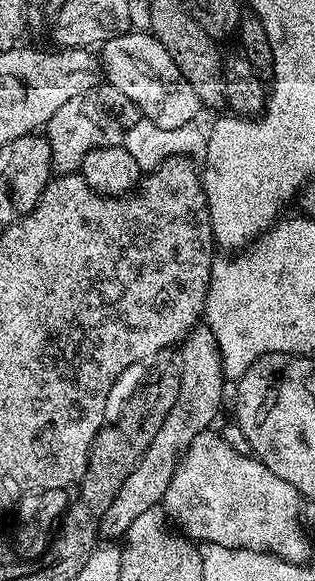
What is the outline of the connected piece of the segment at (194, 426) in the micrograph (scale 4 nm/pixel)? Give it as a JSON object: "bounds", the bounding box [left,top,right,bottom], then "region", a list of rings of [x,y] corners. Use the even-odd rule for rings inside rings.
{"bounds":[100,323,222,539],"region":[[[204,323],[195,325],[194,329],[182,340],[177,350],[180,367],[180,395],[176,395],[176,403],[172,403],[172,411],[168,411],[168,419],[160,423],[160,431],[156,431],[156,439],[142,453],[142,457],[132,467],[132,471],[112,499],[108,509],[104,511],[104,519],[100,530],[106,539],[121,538],[132,527],[132,523],[140,515],[140,511],[148,511],[161,506],[162,496],[168,491],[168,483],[178,466],[178,459],[190,446],[196,435],[207,432],[218,413],[222,403],[222,360],[218,354],[212,331]]]}

